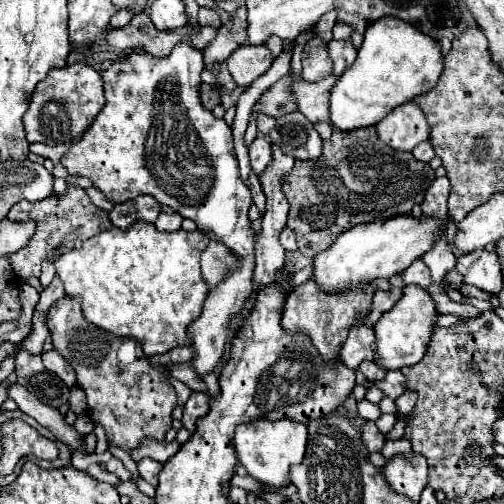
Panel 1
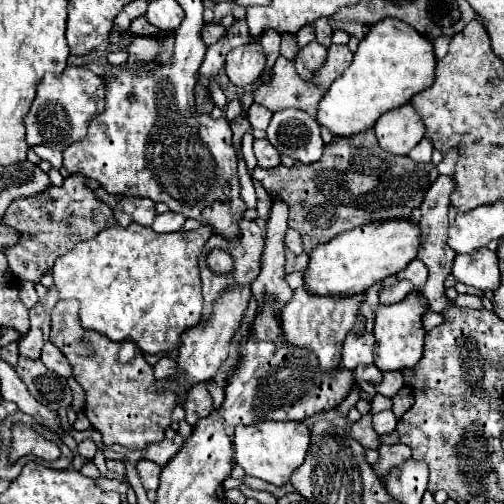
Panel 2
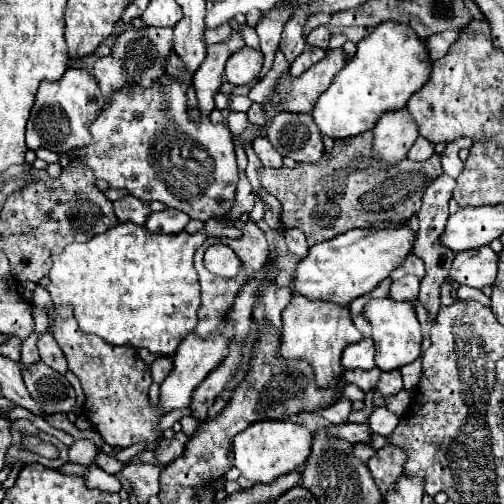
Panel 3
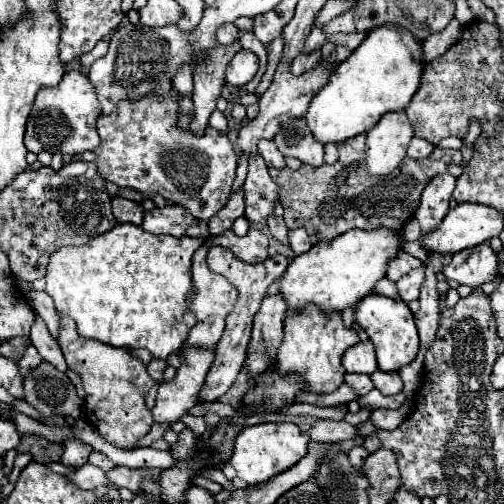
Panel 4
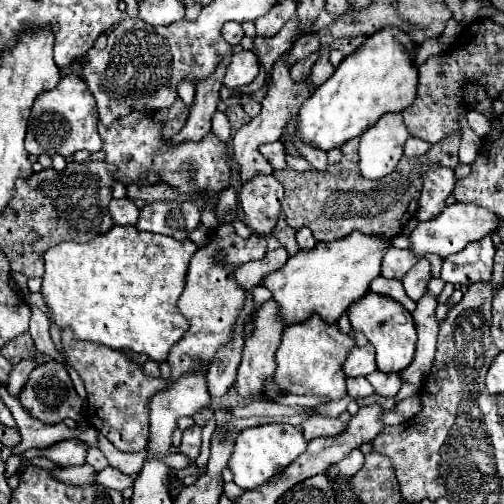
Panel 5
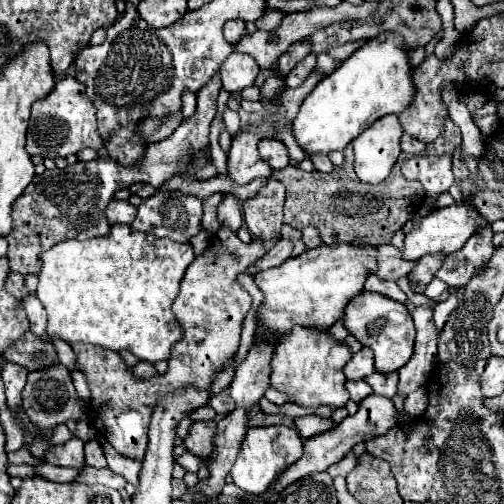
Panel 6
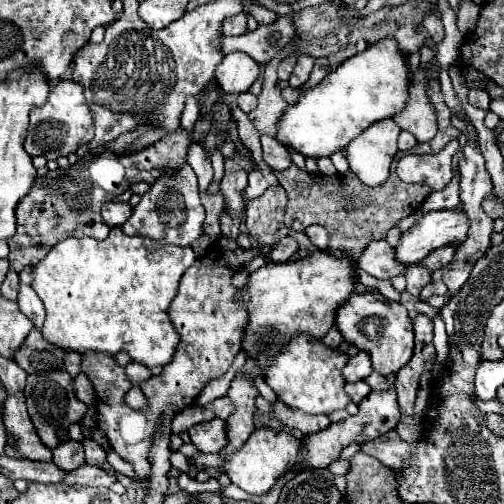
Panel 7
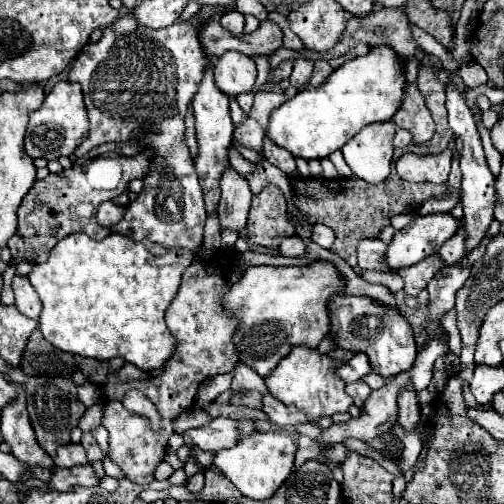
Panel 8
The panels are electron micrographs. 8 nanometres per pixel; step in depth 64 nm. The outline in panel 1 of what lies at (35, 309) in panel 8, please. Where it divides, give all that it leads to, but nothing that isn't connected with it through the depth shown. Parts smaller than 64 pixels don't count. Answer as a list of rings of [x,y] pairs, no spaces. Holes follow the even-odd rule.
[[[56,350],[42,352],[42,360],[44,360],[44,366],[46,366],[48,370],[56,372],[68,386],[74,386],[74,384],[76,384],[74,368],[64,360],[64,356],[60,356],[60,352],[56,352]]]

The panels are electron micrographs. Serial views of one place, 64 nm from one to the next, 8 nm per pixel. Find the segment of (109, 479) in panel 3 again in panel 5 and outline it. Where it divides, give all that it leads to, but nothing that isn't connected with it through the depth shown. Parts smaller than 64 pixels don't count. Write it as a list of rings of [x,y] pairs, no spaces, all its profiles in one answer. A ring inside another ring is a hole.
[[[84,464],[76,468],[52,468],[50,474],[60,482],[82,486],[82,484],[92,484],[92,476],[96,474],[96,470],[90,464]]]

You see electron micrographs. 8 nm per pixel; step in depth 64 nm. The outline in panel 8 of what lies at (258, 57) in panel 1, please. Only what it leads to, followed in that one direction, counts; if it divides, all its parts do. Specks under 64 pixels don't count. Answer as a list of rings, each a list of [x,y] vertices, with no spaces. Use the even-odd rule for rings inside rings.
[[[226,52],[224,56],[216,58],[214,82],[228,96],[250,92],[256,82],[256,64],[246,54]]]

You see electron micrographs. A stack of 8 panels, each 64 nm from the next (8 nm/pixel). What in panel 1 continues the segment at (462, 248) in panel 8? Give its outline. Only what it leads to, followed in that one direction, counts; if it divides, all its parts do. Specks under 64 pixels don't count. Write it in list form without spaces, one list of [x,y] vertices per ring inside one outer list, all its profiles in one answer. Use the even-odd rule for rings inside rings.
[[[392,288],[388,292],[386,290],[378,290],[374,294],[374,300],[372,300],[372,312],[364,318],[364,324],[372,326],[382,316],[382,312],[390,310],[400,300],[400,294],[402,294],[402,288]]]

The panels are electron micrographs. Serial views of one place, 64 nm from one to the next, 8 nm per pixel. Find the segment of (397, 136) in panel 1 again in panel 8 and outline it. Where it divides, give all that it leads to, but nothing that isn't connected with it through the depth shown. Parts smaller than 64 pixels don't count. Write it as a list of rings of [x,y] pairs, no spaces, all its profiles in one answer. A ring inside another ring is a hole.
[[[380,122],[364,126],[350,142],[342,146],[346,164],[352,168],[354,176],[378,184],[390,174],[392,162],[392,136],[394,122]]]

